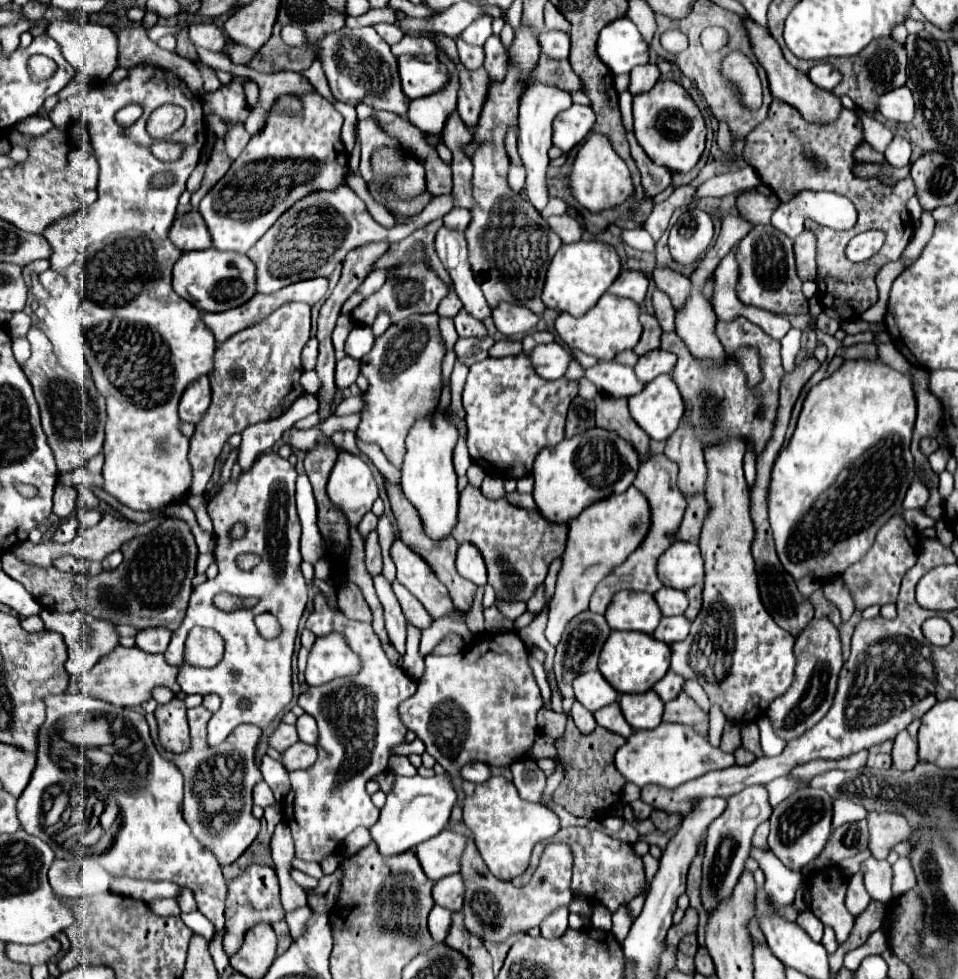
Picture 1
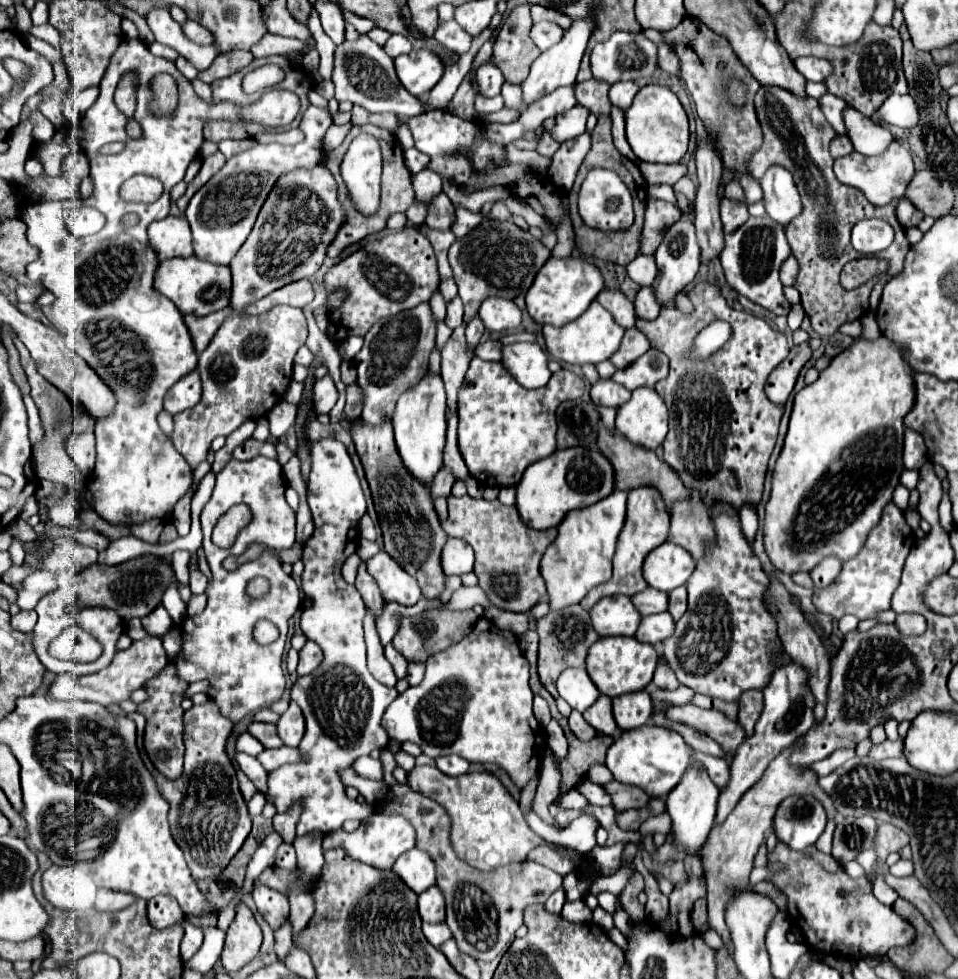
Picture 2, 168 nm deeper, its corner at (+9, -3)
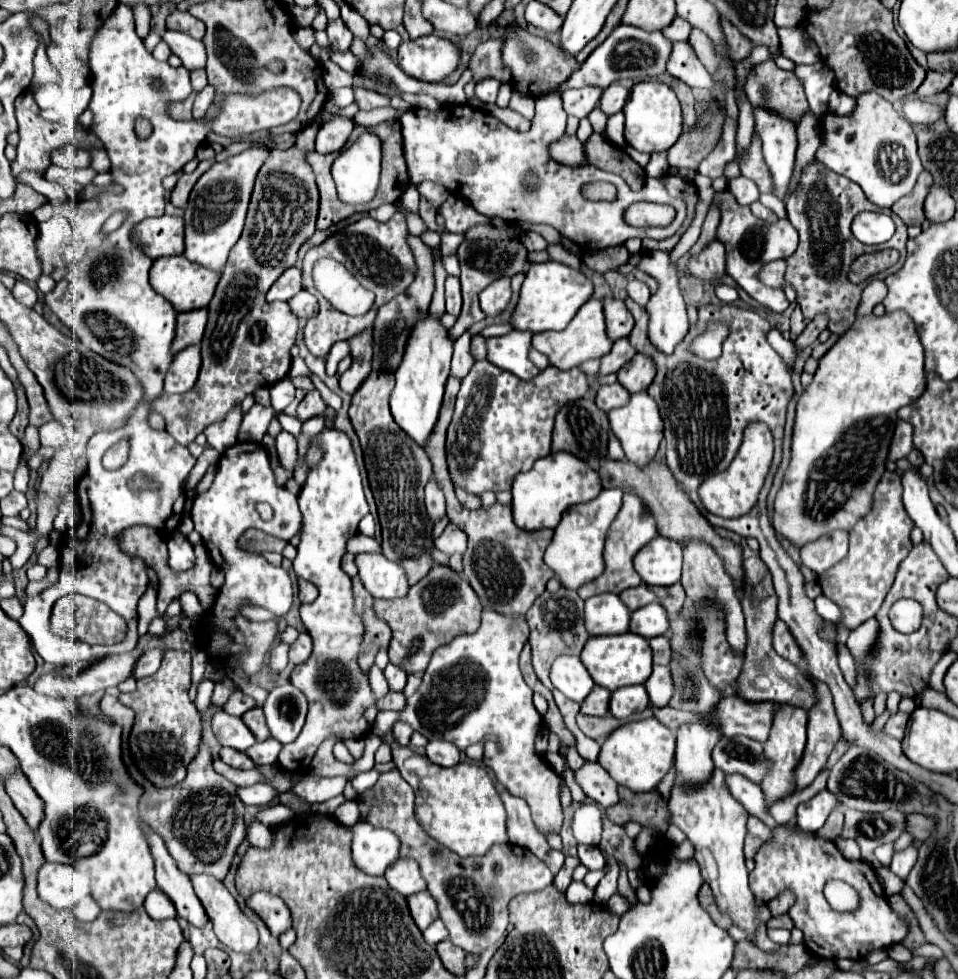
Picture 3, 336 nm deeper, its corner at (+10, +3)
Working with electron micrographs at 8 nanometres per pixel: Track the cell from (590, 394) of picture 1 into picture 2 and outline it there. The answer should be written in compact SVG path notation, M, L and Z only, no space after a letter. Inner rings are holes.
M594 405L594 408L600 413L601 421L609 430L615 430L615 418L617 409Z

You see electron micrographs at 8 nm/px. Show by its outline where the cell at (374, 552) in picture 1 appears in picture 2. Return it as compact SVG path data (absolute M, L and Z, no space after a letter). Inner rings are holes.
M361 562L361 566L359 566L355 588L359 590L365 606L369 606L369 610L373 610L373 614L379 616L379 612L383 608L383 596L379 592L379 586L377 586L375 578L367 572L367 564L365 562Z

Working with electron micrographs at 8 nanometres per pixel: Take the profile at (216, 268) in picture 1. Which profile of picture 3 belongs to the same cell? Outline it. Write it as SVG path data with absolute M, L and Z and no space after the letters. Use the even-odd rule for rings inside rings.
M164 256L164 258L154 260L154 264L150 268L152 288L160 296L170 300L170 304L174 304L176 312L190 312L196 308L206 308L214 296L218 280L220 280L218 272L212 272L200 264L194 264L194 262L186 260L186 256L168 256L168 258Z

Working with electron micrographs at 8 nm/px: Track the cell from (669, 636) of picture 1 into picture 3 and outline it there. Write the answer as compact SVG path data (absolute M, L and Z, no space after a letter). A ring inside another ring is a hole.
M656 602L646 604L644 608L638 608L636 612L632 612L630 632L634 632L634 634L640 634L650 640L650 638L666 634L668 628L670 628L668 614Z

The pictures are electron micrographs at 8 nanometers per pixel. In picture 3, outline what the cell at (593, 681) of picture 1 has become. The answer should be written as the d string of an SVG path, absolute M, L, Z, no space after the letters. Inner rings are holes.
M558 656L550 668L550 680L554 688L574 702L582 702L594 686L594 680L578 656Z

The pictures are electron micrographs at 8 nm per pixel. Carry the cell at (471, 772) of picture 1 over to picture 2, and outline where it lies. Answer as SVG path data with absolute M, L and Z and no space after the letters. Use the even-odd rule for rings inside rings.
M449 756L449 758L437 758L437 768L447 774L447 776L461 776L461 774L467 774L469 772L469 762L467 760L461 760L459 756Z

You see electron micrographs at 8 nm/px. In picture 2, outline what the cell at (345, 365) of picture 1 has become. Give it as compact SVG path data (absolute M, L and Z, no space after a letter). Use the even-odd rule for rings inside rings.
M325 374L323 378L319 378L315 382L315 390L313 390L313 406L317 406L317 414L329 414L329 410L335 406L339 392L335 388L335 382L329 374Z

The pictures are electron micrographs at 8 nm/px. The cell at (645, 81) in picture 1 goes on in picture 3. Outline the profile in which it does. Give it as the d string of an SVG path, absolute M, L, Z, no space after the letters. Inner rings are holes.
M610 84L600 98L600 108L606 116L614 116L616 112L620 112L624 108L626 98L628 98L626 88L622 88L620 84Z

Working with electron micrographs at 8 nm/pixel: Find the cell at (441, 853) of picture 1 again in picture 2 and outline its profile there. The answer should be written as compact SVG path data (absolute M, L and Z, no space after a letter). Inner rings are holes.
M413 848L405 854L401 854L401 858L397 858L397 862L393 864L393 872L405 884L409 884L409 888L415 894L421 894L423 890L427 890L429 886L433 886L437 882L435 862L431 860L431 856L425 850L419 850L419 848Z

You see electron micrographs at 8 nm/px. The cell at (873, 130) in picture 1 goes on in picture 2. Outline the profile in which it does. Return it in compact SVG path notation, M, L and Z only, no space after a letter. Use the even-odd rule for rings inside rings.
M825 94L821 100L821 110L825 110L825 118L829 118L829 124L837 130L839 136L847 136L847 128L843 122L843 112L849 108L849 104L843 98L837 98L833 94Z

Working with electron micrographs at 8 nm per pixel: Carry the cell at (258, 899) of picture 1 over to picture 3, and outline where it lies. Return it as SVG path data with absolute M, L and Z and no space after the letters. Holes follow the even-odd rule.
M256 892L256 894L252 894L246 900L246 906L250 910L254 910L264 920L264 924L268 926L268 930L276 938L292 926L292 920L290 920L286 904L280 898L268 894L268 892Z

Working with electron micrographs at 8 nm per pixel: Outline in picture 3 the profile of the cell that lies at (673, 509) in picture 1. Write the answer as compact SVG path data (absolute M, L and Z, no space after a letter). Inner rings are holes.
M624 494L622 510L618 512L618 516L612 522L612 526L608 530L608 536L606 536L606 546L604 546L604 564L606 564L606 568L604 568L604 572L596 580L592 580L592 582L588 582L588 584L584 584L584 586L578 588L580 598L586 600L586 598L590 598L594 594L602 594L602 592L620 594L626 588L638 586L642 580L640 580L640 576L636 574L636 570L632 566L632 558L654 536L658 536L656 522L652 520L652 514L648 514L648 508L644 508L644 504L640 504L638 496Z

